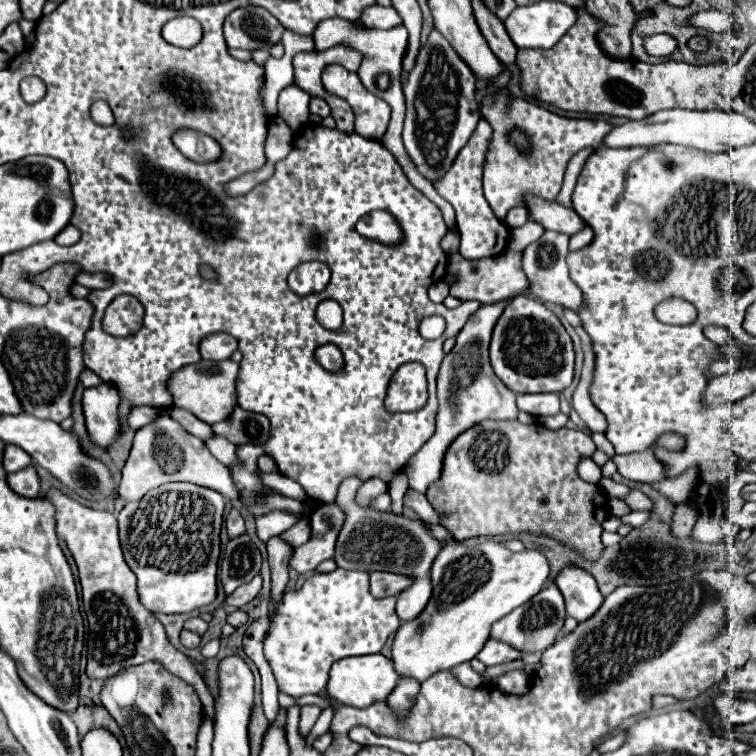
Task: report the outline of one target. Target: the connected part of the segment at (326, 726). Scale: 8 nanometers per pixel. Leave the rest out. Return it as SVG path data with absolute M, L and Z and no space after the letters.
M328 707L322 710L318 720L316 721L314 727L312 728L312 731L305 738L306 745L308 747L312 747L313 741L317 737L329 731L333 716L334 716L334 712L332 708Z

